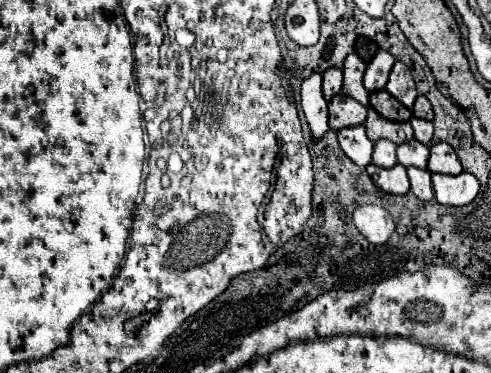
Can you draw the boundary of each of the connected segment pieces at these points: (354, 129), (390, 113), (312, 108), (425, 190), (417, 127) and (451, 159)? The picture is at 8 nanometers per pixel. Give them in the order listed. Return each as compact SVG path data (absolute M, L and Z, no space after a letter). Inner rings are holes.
M350 126L338 130L338 144L344 154L358 166L368 166L372 160L372 142L368 140L364 126Z
M386 90L372 92L370 94L370 106L374 110L378 110L384 118L394 120L394 122L408 122L412 118L412 112L406 106L398 104L398 100L392 98Z
M312 74L302 82L302 110L314 138L322 138L328 130L328 102L322 94L322 76Z
M408 168L408 178L410 178L410 190L420 198L420 200L434 200L434 188L430 180L430 172L422 168Z
M412 118L410 124L412 124L412 128L414 128L414 138L416 138L418 142L422 142L422 144L430 144L432 134L434 134L432 122L422 120L422 118Z
M438 142L430 148L430 158L428 158L428 170L430 172L440 172L440 174L460 174L462 164L454 152L454 148L446 142Z

